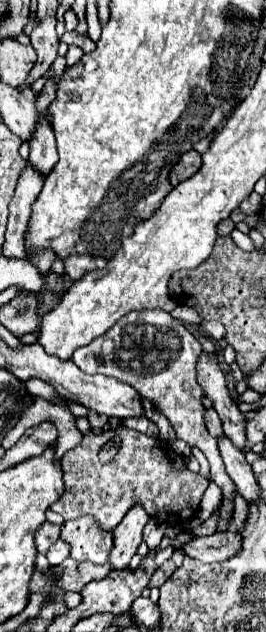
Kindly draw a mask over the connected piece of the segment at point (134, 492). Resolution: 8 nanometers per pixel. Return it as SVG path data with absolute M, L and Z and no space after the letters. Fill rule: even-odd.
M120 428L117 430L121 438L121 446L109 463L101 463L97 451L103 447L105 439L113 437L113 431L105 431L101 435L85 435L83 441L67 451L61 459L63 473L65 473L65 493L59 501L51 505L51 509L65 519L77 519L83 515L93 515L105 531L115 529L121 517L135 505L141 503L145 511L157 521L181 523L195 515L201 497L209 485L207 479L191 473L185 467L181 455L177 455L165 441L149 439L147 435Z

